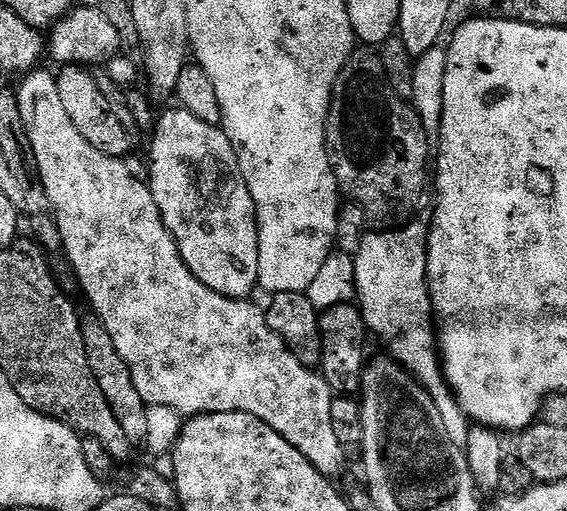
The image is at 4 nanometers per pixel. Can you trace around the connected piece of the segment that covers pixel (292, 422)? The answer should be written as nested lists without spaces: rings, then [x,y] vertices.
[[[33,70],[23,77],[24,82],[20,88],[18,87],[16,97],[18,98],[18,106],[22,110],[22,122],[26,126],[26,134],[30,134],[30,146],[34,146],[34,158],[38,162],[40,181],[52,203],[56,225],[64,243],[62,252],[63,255],[68,255],[68,260],[72,263],[77,278],[80,279],[80,288],[88,295],[88,300],[92,303],[91,311],[99,317],[114,340],[115,349],[121,354],[122,361],[130,368],[134,384],[146,404],[172,408],[184,418],[206,416],[210,412],[245,412],[266,422],[266,426],[270,426],[278,434],[282,434],[282,438],[286,438],[286,442],[290,442],[290,446],[294,446],[294,450],[301,452],[323,476],[336,478],[336,475],[344,468],[346,454],[338,442],[338,434],[334,434],[334,414],[332,413],[334,393],[332,387],[325,382],[319,371],[306,367],[302,362],[298,362],[298,358],[294,358],[294,354],[286,346],[286,342],[282,342],[280,335],[268,325],[268,318],[263,307],[255,308],[248,300],[232,300],[229,296],[223,296],[210,290],[210,286],[206,286],[202,282],[198,282],[198,278],[194,278],[190,266],[186,266],[186,262],[178,250],[176,240],[170,234],[170,230],[166,230],[166,226],[162,222],[160,211],[152,197],[151,187],[141,177],[140,181],[138,177],[132,176],[131,170],[124,165],[123,159],[107,156],[94,150],[94,146],[90,146],[90,142],[86,142],[86,138],[82,138],[82,134],[78,134],[74,122],[70,122],[70,114],[66,114],[66,110],[62,106],[62,94],[58,94],[56,76],[53,73],[40,71]]]

